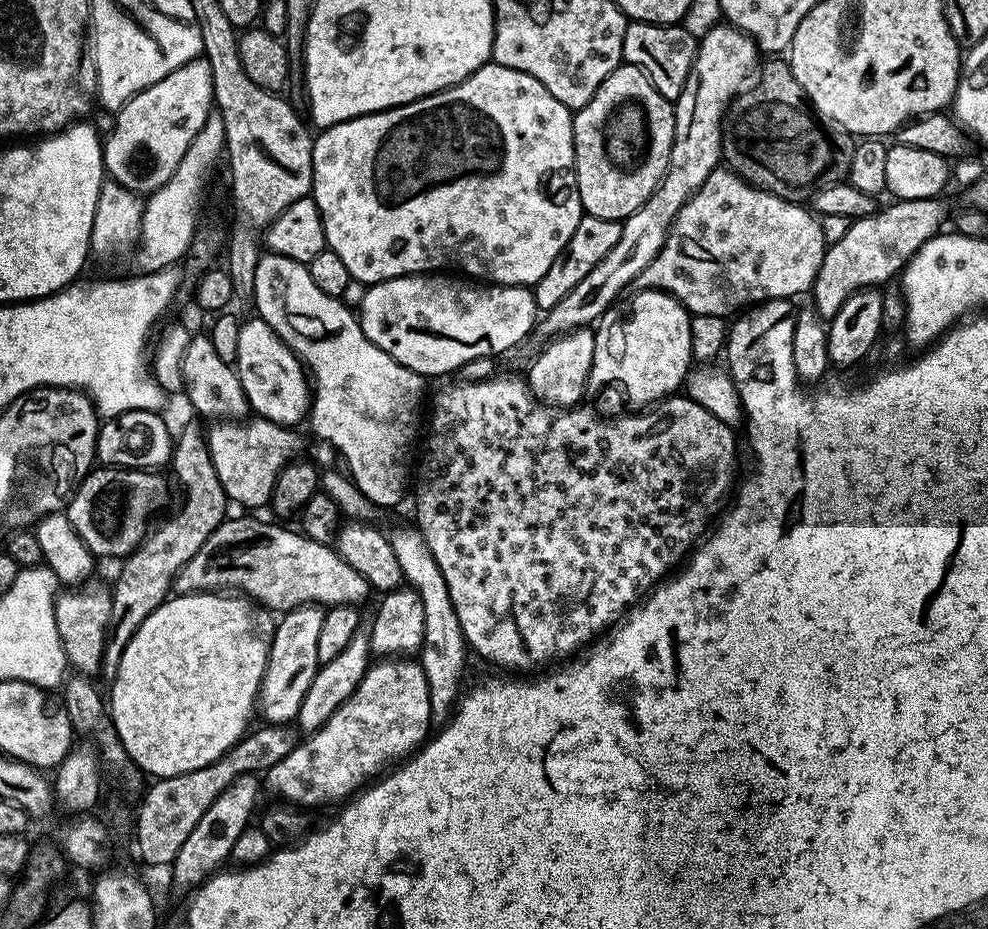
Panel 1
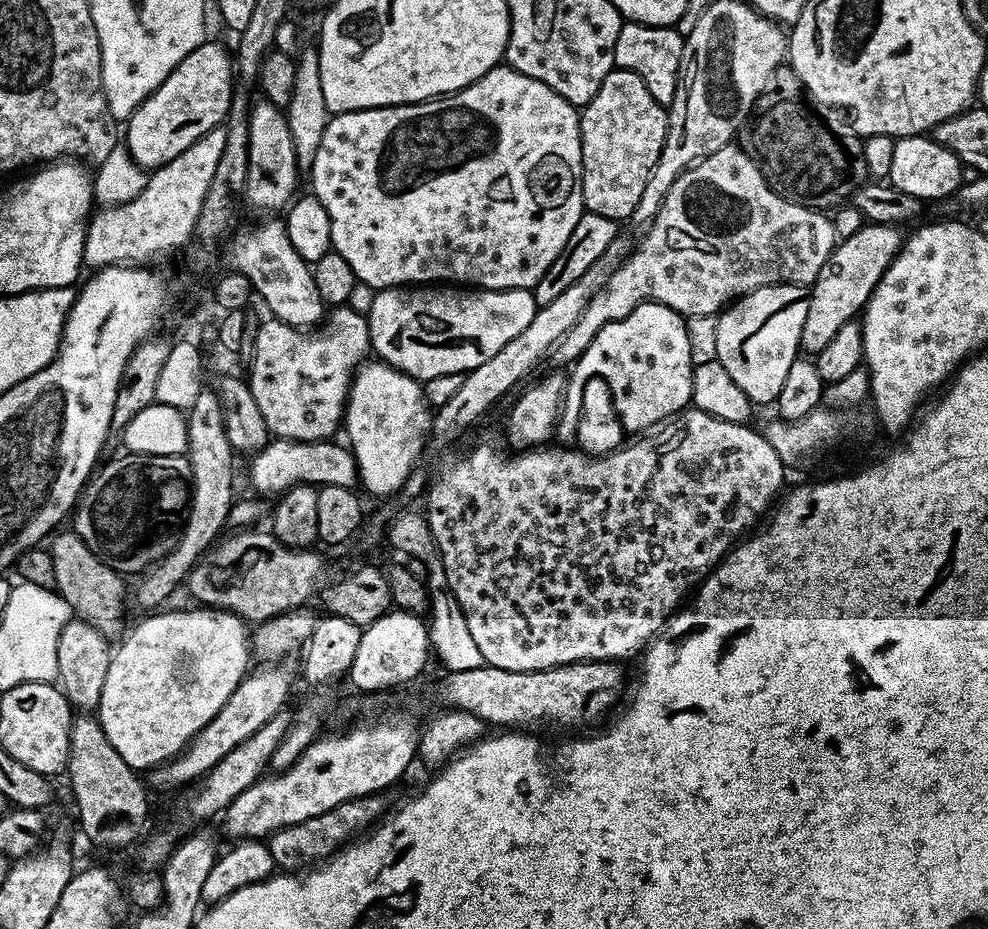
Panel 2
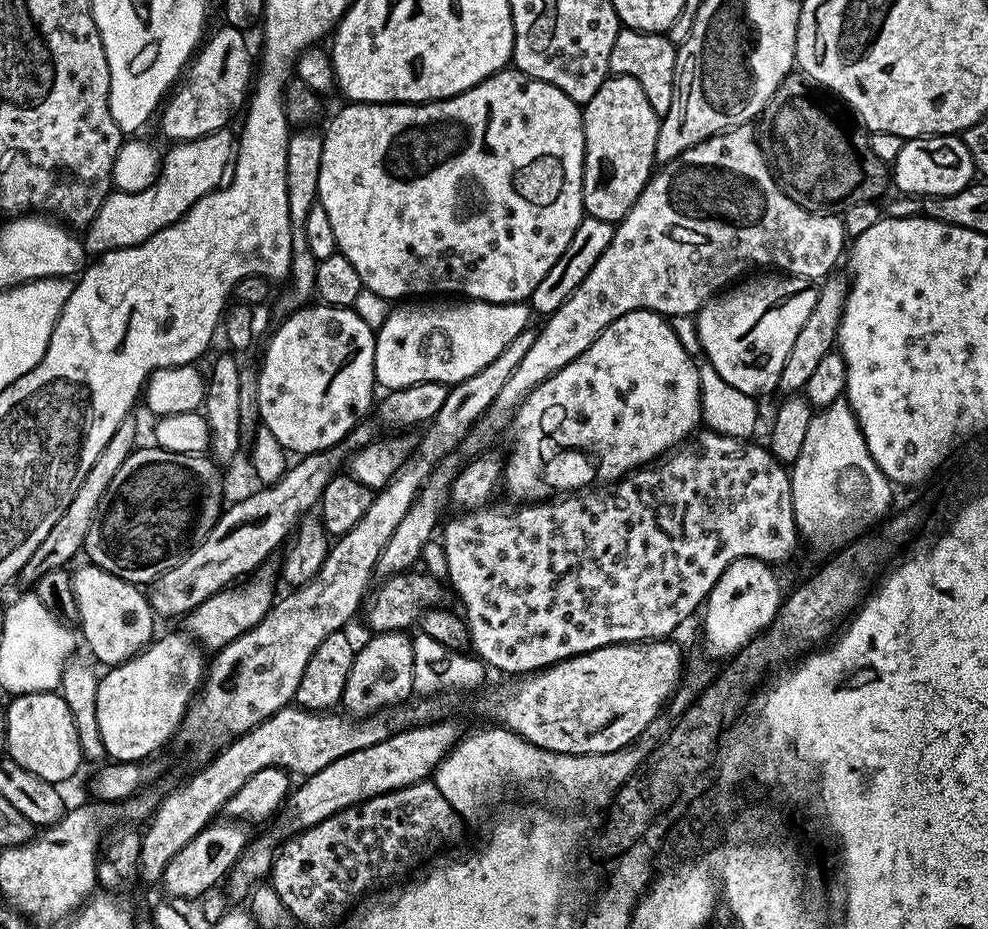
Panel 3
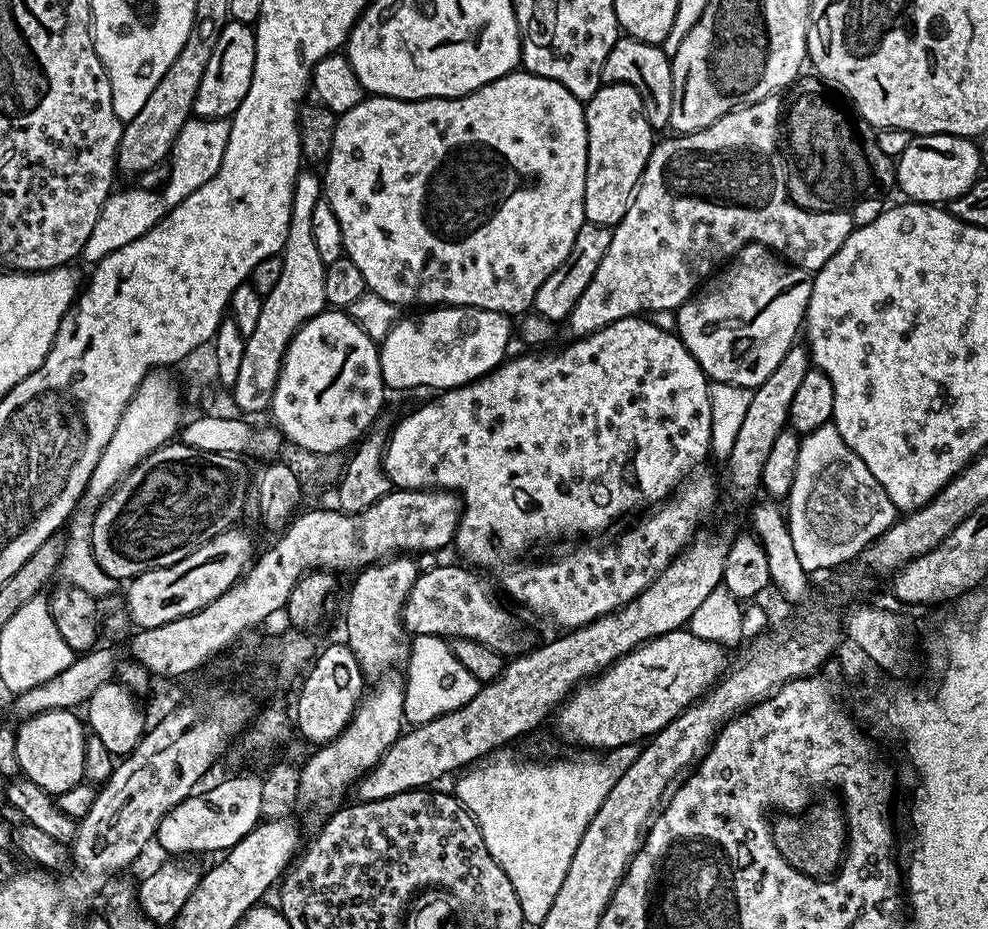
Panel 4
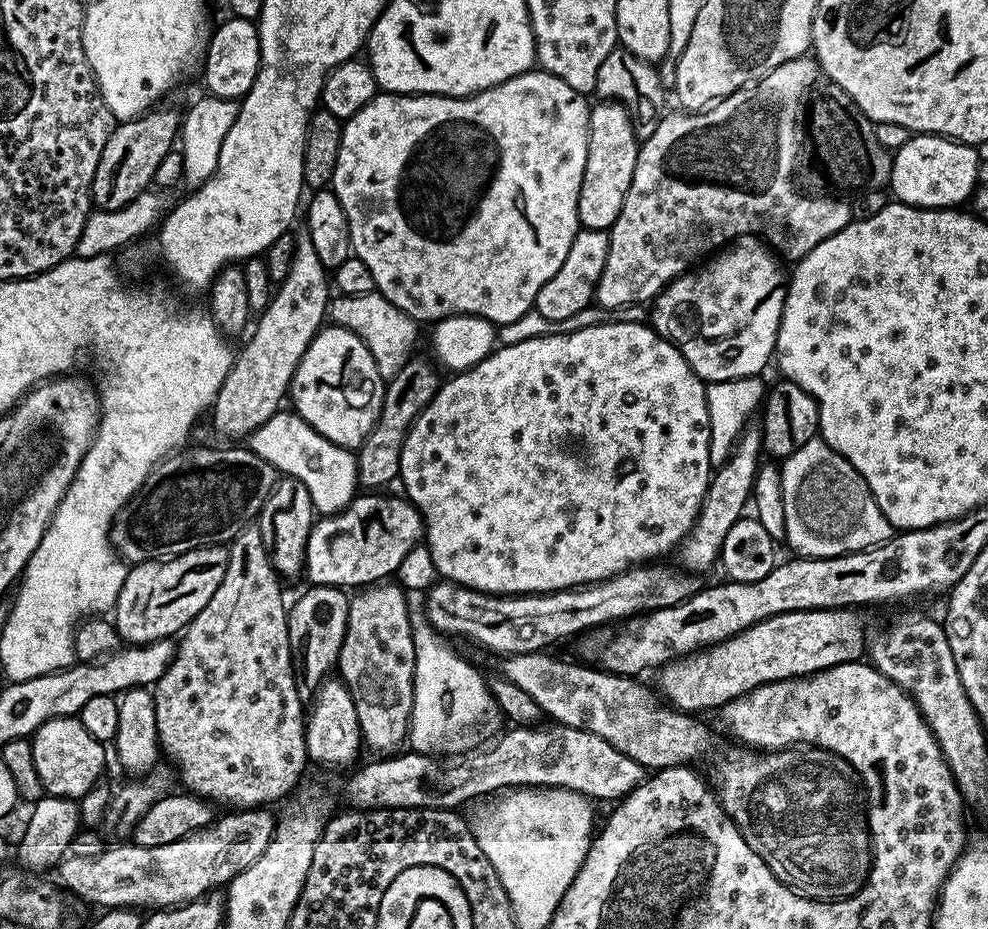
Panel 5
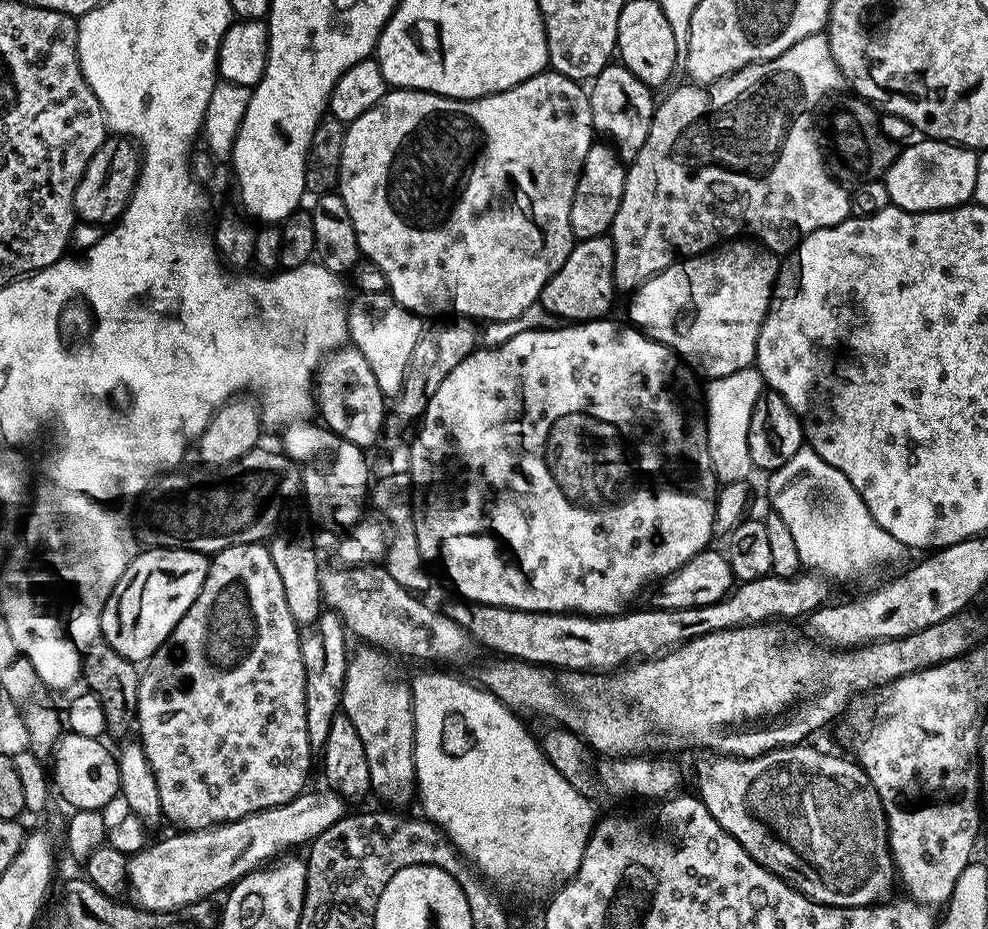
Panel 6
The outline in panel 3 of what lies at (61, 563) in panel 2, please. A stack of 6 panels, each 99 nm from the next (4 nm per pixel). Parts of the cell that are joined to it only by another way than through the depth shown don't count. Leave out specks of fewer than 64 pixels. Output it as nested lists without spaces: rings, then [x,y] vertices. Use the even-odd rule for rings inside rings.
[[[91,562],[84,563],[82,568],[71,571],[71,590],[74,592],[76,605],[79,608],[77,616],[82,628],[82,634],[88,644],[93,656],[103,665],[103,667],[116,667],[124,664],[132,656],[140,652],[151,643],[156,630],[154,630],[154,620],[156,614],[152,610],[147,595],[134,584],[118,578],[116,575],[104,571]]]

